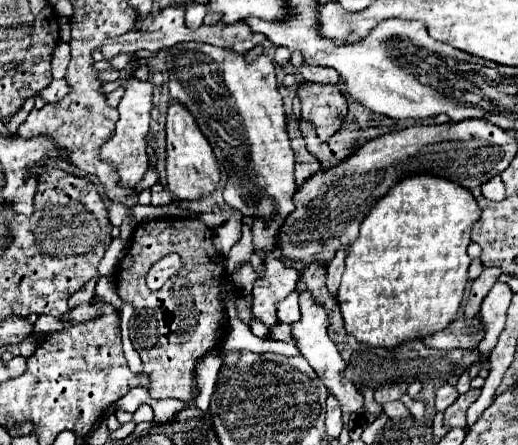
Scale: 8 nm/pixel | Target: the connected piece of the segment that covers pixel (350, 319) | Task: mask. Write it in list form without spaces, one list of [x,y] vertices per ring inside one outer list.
[[[415,176],[415,180],[403,180],[399,188],[391,188],[391,192],[369,212],[367,220],[363,220],[359,238],[349,248],[345,260],[337,298],[345,320],[345,332],[355,336],[361,344],[397,348],[403,342],[421,340],[447,328],[457,316],[467,286],[467,268],[471,264],[467,246],[475,220],[479,220],[479,206],[473,194],[467,188],[457,188],[457,184],[451,184],[449,180]]]

